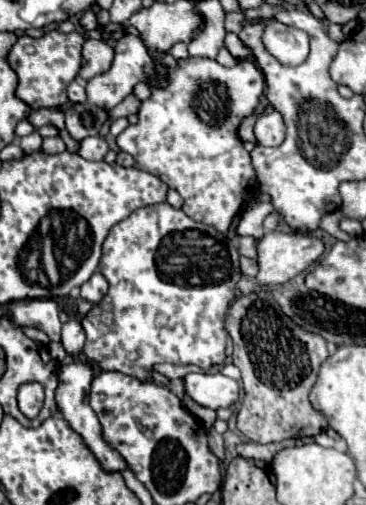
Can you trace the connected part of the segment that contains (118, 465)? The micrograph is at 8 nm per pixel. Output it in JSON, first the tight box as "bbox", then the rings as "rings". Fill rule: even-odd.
{"bbox":[56,361,126,471],"rings":[[[74,361],[70,365],[62,365],[60,371],[58,371],[58,377],[60,377],[60,389],[56,391],[56,403],[58,403],[58,409],[62,411],[64,419],[70,423],[70,427],[80,433],[84,437],[84,443],[92,449],[92,453],[96,453],[98,461],[102,463],[104,469],[108,471],[122,471],[126,467],[124,459],[120,457],[120,453],[116,453],[110,445],[104,443],[104,439],[100,437],[100,423],[98,423],[98,417],[96,413],[92,411],[90,403],[88,403],[88,393],[90,393],[90,383],[94,379],[94,371],[92,371],[92,365],[90,363],[82,363],[82,361]]]}

